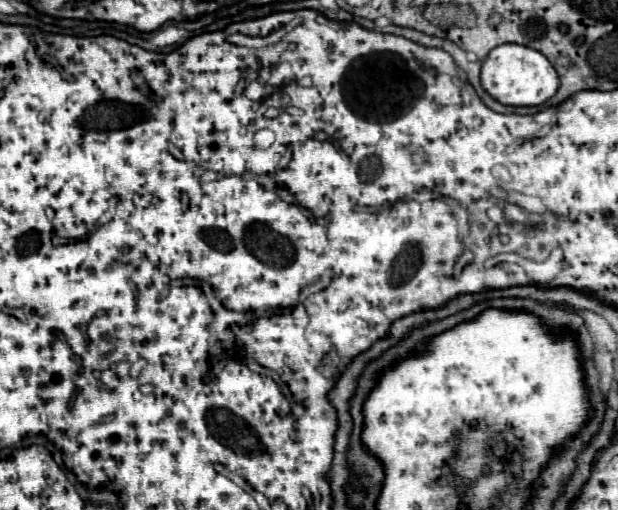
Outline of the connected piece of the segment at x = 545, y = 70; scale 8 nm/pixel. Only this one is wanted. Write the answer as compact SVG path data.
M502 44L490 50L482 62L480 80L484 90L506 106L540 106L560 88L560 78L550 60L542 52L520 44Z

